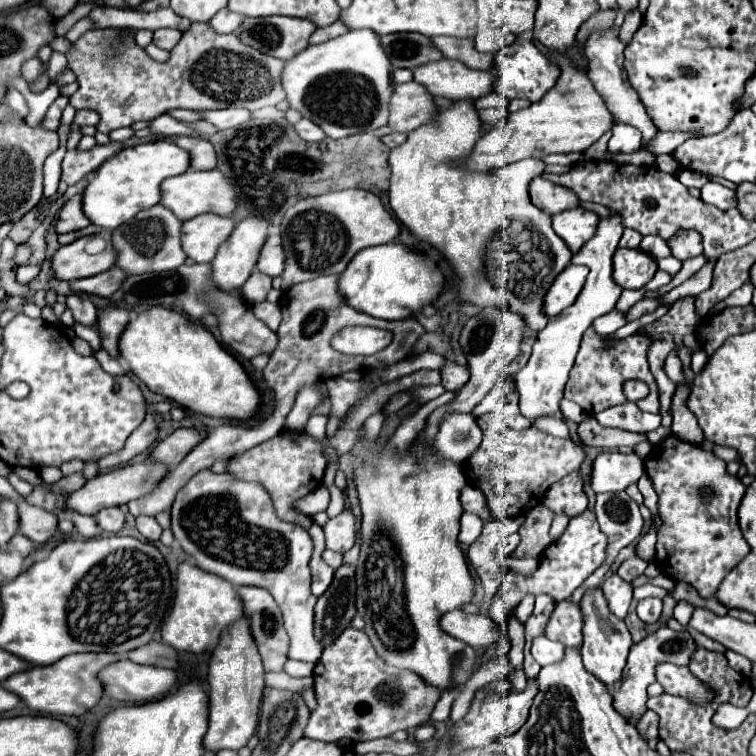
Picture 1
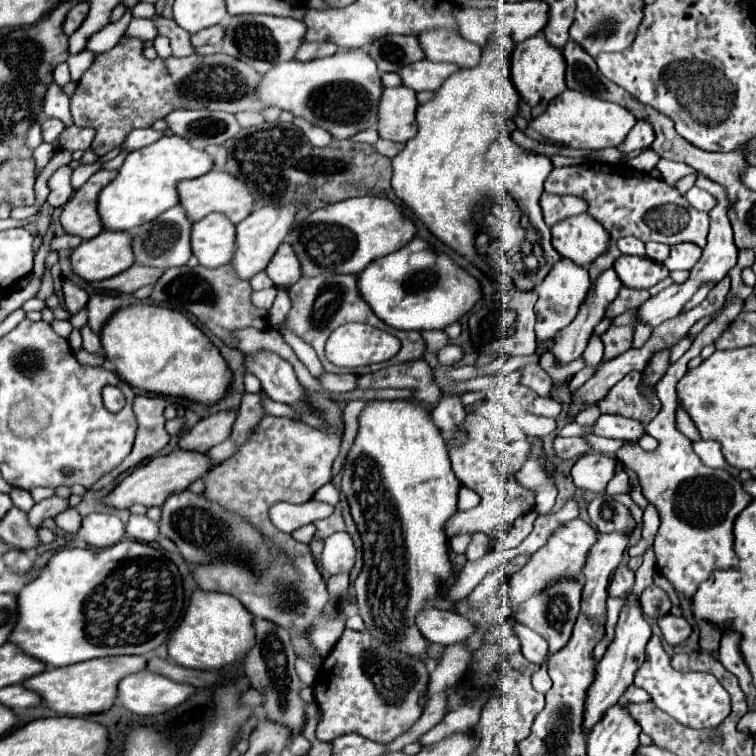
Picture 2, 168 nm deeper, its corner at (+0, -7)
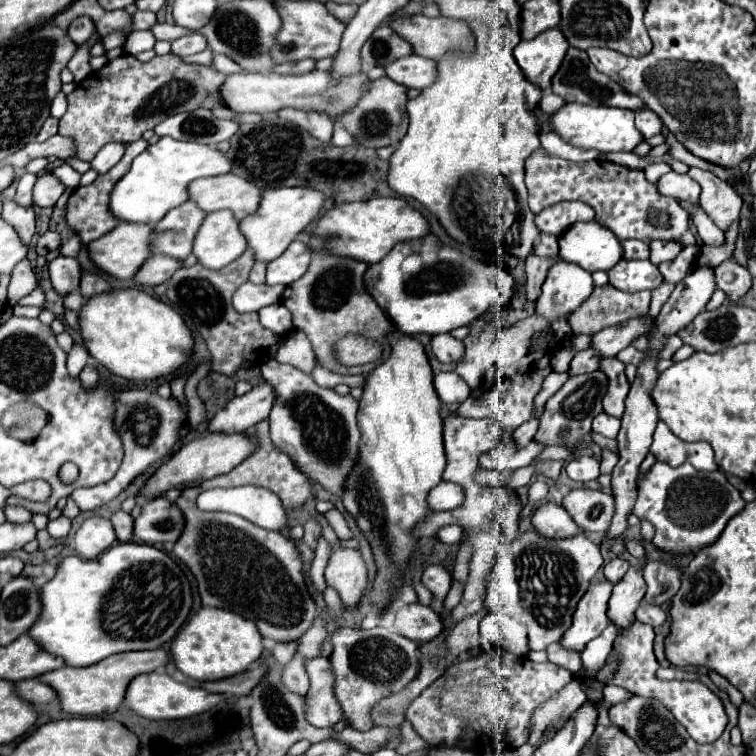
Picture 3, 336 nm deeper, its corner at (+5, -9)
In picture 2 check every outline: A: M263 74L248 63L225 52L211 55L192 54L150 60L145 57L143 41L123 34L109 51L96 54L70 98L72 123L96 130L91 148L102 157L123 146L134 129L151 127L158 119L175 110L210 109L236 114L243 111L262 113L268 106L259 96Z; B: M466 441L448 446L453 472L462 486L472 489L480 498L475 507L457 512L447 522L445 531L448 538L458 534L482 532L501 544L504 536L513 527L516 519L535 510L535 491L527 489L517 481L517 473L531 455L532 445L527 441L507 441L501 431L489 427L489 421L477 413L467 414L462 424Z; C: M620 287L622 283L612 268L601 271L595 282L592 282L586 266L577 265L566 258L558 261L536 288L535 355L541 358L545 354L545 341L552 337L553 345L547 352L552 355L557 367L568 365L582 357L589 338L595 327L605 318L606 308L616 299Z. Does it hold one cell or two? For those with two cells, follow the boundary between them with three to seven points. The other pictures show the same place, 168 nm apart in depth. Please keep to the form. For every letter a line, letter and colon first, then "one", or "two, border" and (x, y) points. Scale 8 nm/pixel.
A: one
B: one
C: two, border (592, 282), (584, 299), (578, 306), (575, 316), (553, 337)

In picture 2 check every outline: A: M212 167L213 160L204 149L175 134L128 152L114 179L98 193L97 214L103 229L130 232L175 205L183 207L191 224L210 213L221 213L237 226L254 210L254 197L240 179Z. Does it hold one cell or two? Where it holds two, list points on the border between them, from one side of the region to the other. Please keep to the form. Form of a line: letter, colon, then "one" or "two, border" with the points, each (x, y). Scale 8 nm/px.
A: two, border (212, 170), (194, 178), (181, 180), (175, 186), (178, 204)

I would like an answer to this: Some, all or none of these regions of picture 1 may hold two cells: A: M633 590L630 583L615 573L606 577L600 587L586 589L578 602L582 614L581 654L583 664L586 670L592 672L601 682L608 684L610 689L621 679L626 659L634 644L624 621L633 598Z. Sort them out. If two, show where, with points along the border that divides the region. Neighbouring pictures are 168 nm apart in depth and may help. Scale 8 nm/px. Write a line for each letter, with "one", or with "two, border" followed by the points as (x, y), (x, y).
A: two, border (600, 586), (608, 608), (614, 615), (623, 619)

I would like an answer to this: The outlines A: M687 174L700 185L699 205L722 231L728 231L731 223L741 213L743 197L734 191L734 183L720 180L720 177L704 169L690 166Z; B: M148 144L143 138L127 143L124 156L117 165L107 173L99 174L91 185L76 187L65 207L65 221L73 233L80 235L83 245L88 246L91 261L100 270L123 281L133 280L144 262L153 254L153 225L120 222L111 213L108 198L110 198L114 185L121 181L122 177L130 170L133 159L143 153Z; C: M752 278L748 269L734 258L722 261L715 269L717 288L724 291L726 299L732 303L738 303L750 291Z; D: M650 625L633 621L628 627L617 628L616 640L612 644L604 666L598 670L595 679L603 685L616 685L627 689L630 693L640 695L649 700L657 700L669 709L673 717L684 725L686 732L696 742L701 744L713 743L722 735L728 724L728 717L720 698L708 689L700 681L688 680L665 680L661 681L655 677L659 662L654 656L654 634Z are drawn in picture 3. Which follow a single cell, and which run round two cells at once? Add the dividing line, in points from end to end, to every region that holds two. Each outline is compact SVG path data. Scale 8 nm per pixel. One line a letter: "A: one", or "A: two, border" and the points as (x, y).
A: one
B: two, border (121, 222), (104, 234), (87, 245)
C: one
D: one

